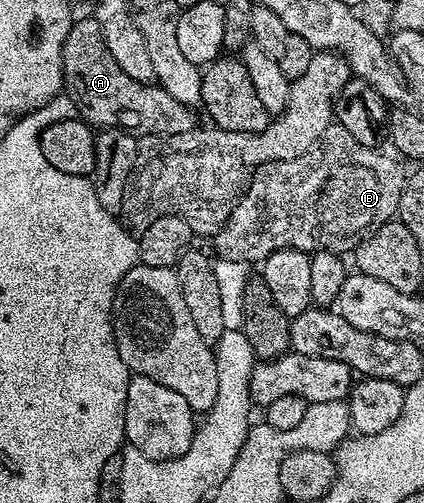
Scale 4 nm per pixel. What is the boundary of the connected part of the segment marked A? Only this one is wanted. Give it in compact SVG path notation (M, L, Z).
M86 16L73 23L68 32L68 40L64 40L62 53L62 80L65 93L70 93L74 101L77 117L81 118L91 128L117 128L129 130L135 135L144 134L183 134L195 129L195 111L191 107L180 104L180 100L168 96L157 84L143 84L132 80L116 60L112 60L112 52L108 52L108 44L104 44L104 36L100 32L100 24L92 16Z

